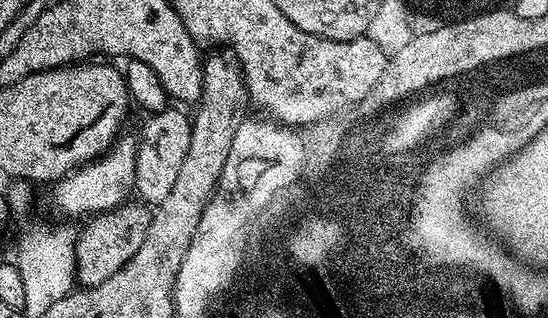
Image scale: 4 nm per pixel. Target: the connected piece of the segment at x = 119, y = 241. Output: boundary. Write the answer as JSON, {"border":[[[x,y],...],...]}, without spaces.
{"border":[[[125,203],[116,209],[108,209],[105,213],[97,213],[92,221],[76,238],[76,281],[81,286],[106,283],[114,271],[118,271],[127,261],[134,259],[134,251],[142,247],[142,239],[146,239],[146,231],[150,231],[153,210],[147,204],[132,205]]]}

